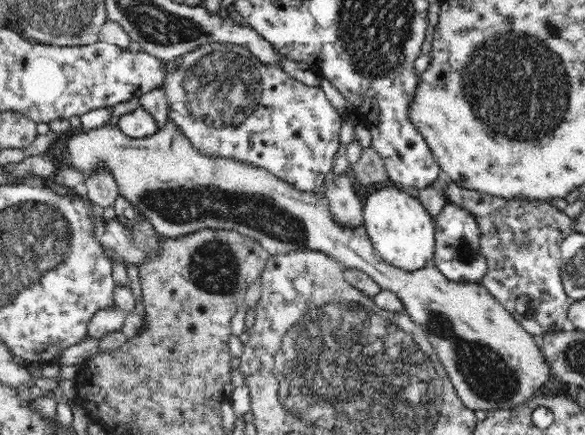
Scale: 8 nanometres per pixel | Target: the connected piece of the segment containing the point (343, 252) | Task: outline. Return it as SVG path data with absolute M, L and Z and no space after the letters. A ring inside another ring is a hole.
M170 118L157 133L144 138L132 138L123 133L119 126L107 124L97 129L83 130L69 136L60 161L67 167L82 171L85 176L95 169L108 169L118 185L118 195L132 203L136 213L142 215L162 237L176 238L205 228L233 230L256 239L270 256L286 255L293 251L319 251L346 268L364 271L379 284L381 290L392 291L403 302L403 311L407 317L427 333L454 391L467 409L489 412L528 402L540 395L539 387L551 375L550 365L537 344L538 338L525 331L483 284L452 282L435 265L417 271L405 271L388 264L377 254L364 224L356 228L339 224L331 216L329 200L323 194L299 191L267 170L239 160L203 155Z

